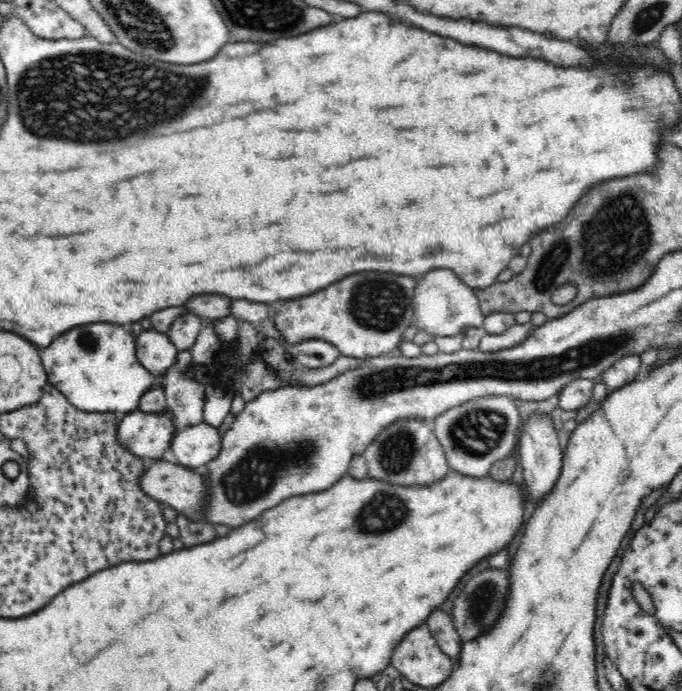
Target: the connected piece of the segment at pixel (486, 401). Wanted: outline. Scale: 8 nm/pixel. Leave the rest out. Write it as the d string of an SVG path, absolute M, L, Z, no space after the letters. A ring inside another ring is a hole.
M504 394L474 396L460 406L444 410L433 420L434 435L444 449L450 470L468 477L486 477L494 462L510 457L522 423L516 404Z

